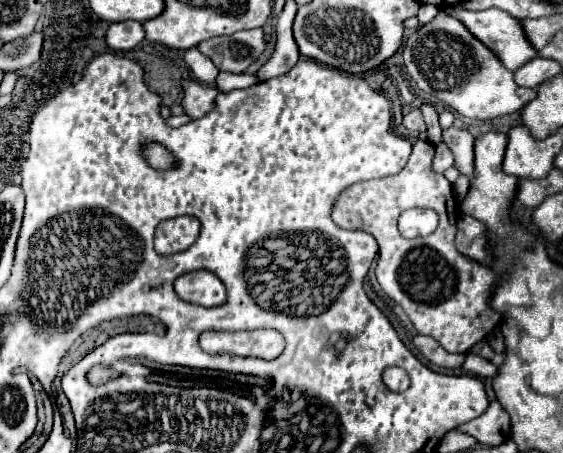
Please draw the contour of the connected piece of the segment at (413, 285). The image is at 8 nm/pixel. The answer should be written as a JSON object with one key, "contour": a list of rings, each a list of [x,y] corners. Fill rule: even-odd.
{"contour":[[[417,140],[403,172],[345,188],[333,204],[333,220],[342,228],[367,230],[377,238],[379,262],[375,274],[383,292],[405,310],[419,334],[435,338],[447,352],[463,354],[501,320],[501,314],[489,306],[497,274],[457,252],[453,240],[459,210],[451,182],[431,168],[433,154],[431,142]],[[417,206],[433,208],[439,214],[439,226],[431,236],[407,240],[397,230],[397,218],[405,208]]]}

